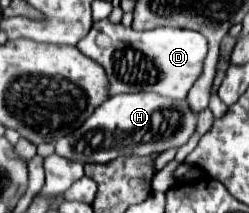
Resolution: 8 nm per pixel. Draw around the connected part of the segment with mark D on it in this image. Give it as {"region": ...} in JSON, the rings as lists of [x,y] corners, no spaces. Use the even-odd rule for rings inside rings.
{"region":[[[110,19],[94,21],[88,37],[78,43],[78,49],[100,63],[110,79],[110,95],[150,91],[170,99],[186,99],[188,91],[202,75],[208,55],[208,41],[202,33],[190,29],[156,27],[152,31],[134,31]]]}

